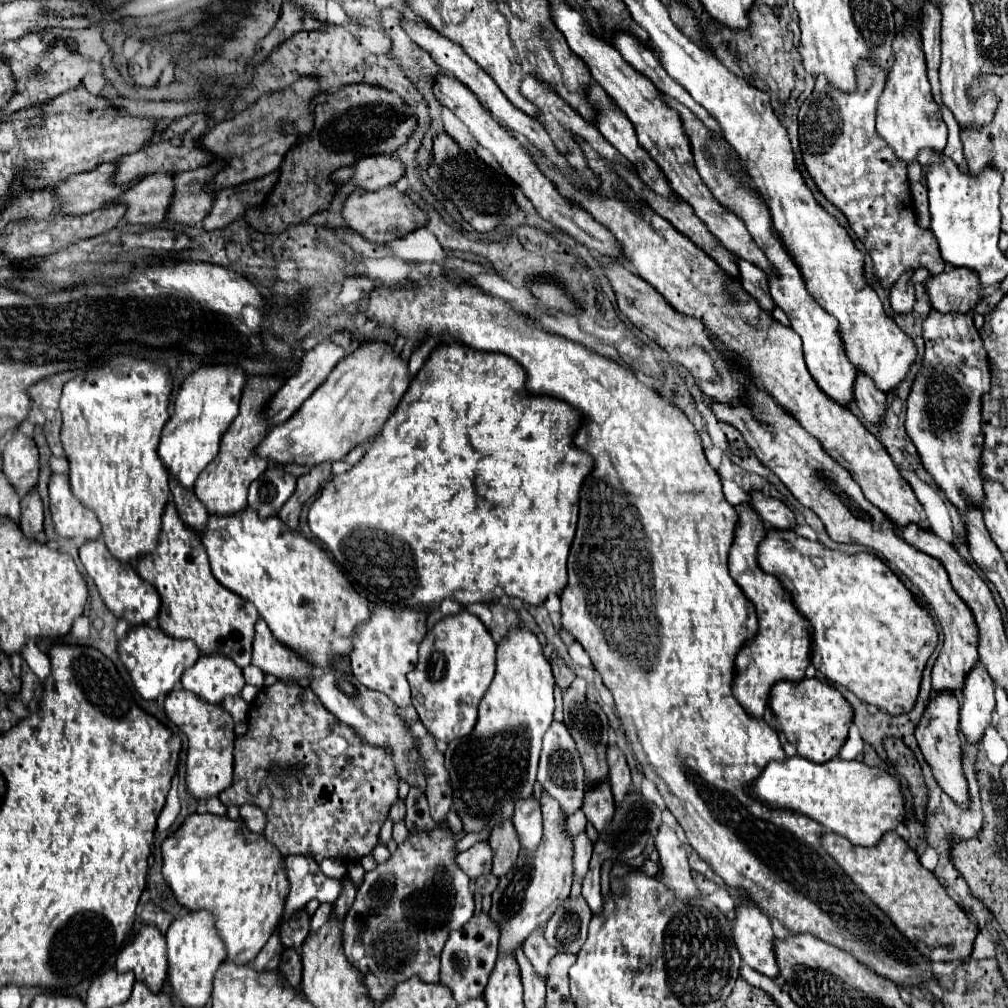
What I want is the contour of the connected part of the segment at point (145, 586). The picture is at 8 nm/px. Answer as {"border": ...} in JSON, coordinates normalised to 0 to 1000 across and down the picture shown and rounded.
{"border":[[[100,533],[94,537],[84,537],[78,543],[78,553],[84,566],[94,576],[100,588],[100,594],[104,596],[104,600],[112,610],[116,610],[118,614],[126,614],[130,620],[144,620],[156,612],[160,602],[158,588],[152,584],[152,580],[148,580],[146,576],[140,576],[132,561],[122,561],[122,557],[114,557],[114,553],[106,549],[106,543],[102,541]]]}

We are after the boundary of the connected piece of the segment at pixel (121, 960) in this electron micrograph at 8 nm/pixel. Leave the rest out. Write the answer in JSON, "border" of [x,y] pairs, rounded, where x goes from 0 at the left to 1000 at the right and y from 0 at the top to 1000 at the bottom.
{"border":[[[142,918],[120,941],[114,959],[120,965],[132,963],[152,985],[160,983],[166,969],[164,928],[154,918]]]}

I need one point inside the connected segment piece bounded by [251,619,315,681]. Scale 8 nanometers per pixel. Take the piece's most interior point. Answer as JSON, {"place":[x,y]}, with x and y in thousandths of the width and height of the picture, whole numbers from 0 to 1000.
{"place":[270,651]}

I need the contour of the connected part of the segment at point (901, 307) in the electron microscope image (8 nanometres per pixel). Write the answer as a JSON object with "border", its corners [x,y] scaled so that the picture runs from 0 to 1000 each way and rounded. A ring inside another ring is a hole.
{"border":[[[906,269],[892,275],[892,279],[888,279],[888,283],[884,285],[882,299],[888,311],[900,311],[908,303],[908,287],[906,287],[904,275],[906,275]]]}

